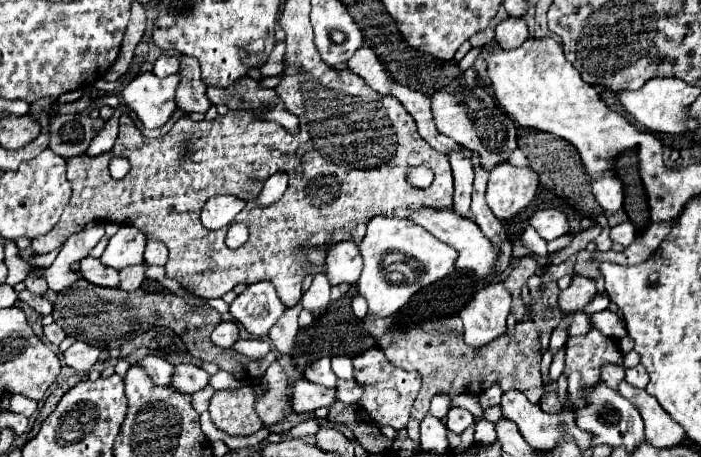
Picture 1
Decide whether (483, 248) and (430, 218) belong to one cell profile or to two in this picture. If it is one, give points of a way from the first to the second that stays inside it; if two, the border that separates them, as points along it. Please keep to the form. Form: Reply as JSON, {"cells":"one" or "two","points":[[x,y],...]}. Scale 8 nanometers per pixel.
{"cells":"one","points":[[456,234]]}

